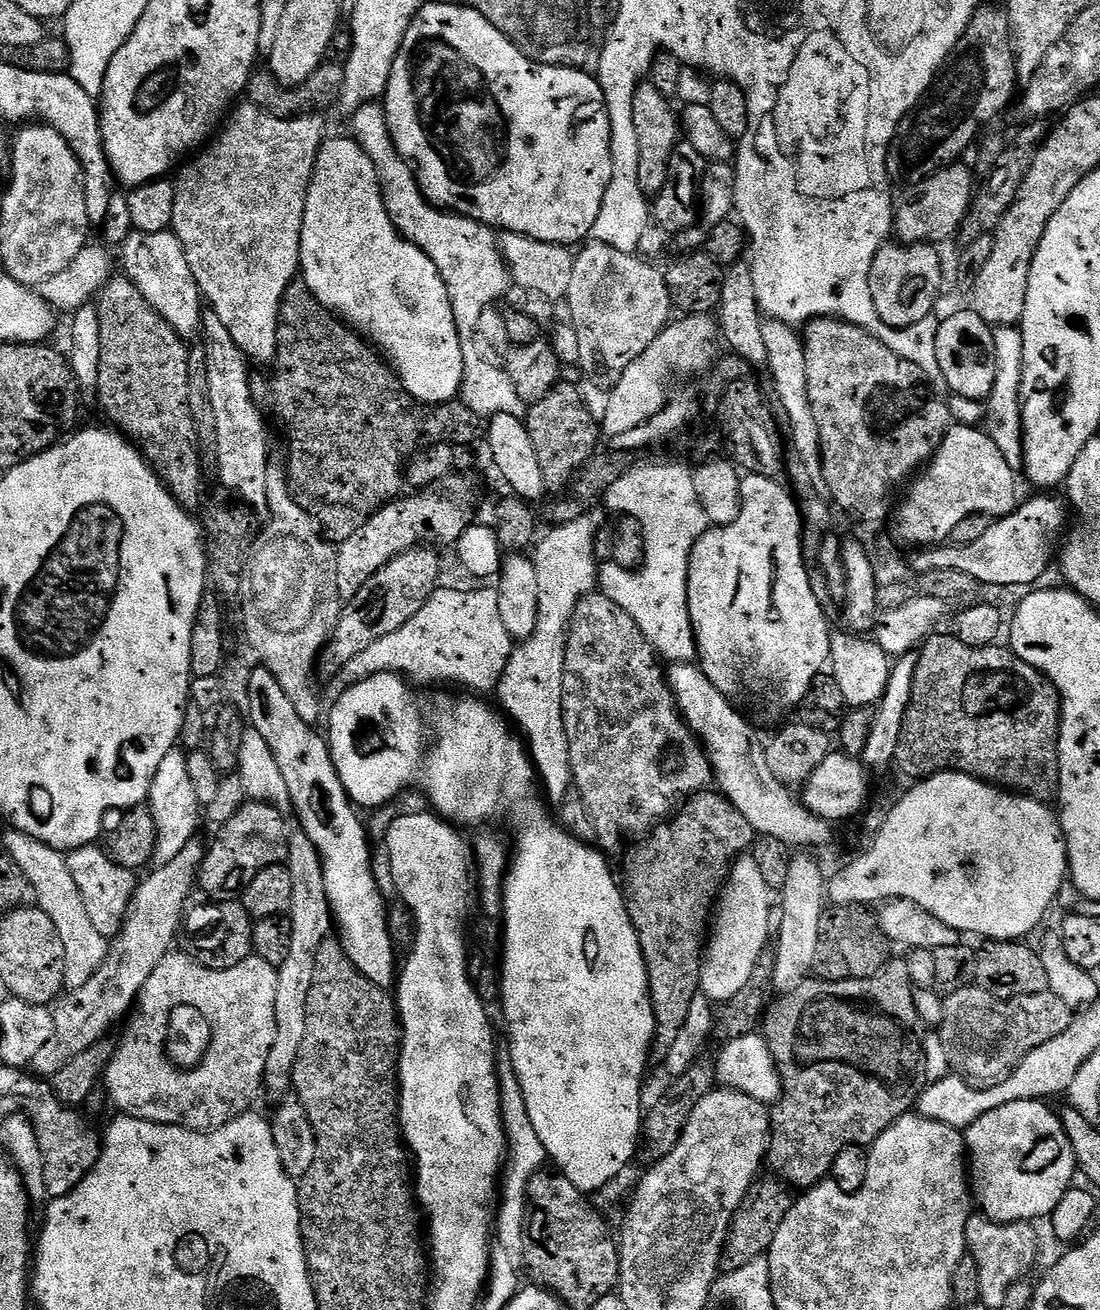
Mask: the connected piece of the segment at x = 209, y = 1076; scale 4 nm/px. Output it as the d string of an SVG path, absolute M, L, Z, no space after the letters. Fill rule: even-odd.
M173 950L148 973L148 978L140 988L137 1007L142 1016L142 1028L130 1028L115 1047L113 1056L105 1068L104 1087L119 1113L139 1116L141 1120L159 1124L177 1124L183 1128L193 1128L196 1132L210 1132L221 1128L232 1120L239 1120L248 1111L252 1099L264 1088L264 1071L271 1047L276 1036L275 995L278 994L278 968L264 961L257 954L243 960L233 968L208 968L199 964L187 952ZM180 1005L192 1005L211 1024L208 1052L194 1068L181 1069L172 1065L166 1050L164 1031L172 1009Z

